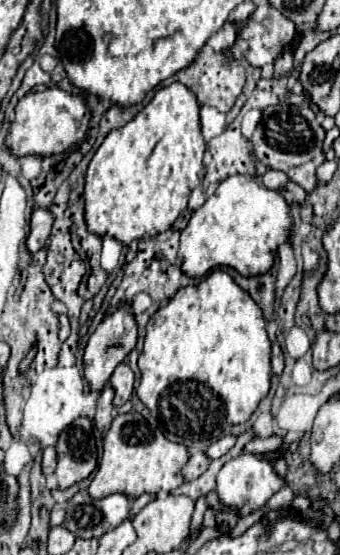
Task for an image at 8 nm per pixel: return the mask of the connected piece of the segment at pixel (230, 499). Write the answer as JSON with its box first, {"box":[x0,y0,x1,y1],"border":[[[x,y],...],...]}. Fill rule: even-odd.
{"box":[217,454,285,516],"border":[[[239,454],[229,460],[217,476],[219,502],[229,506],[237,516],[247,516],[267,504],[267,500],[285,486],[285,478],[275,472],[273,464],[255,454]]]}

